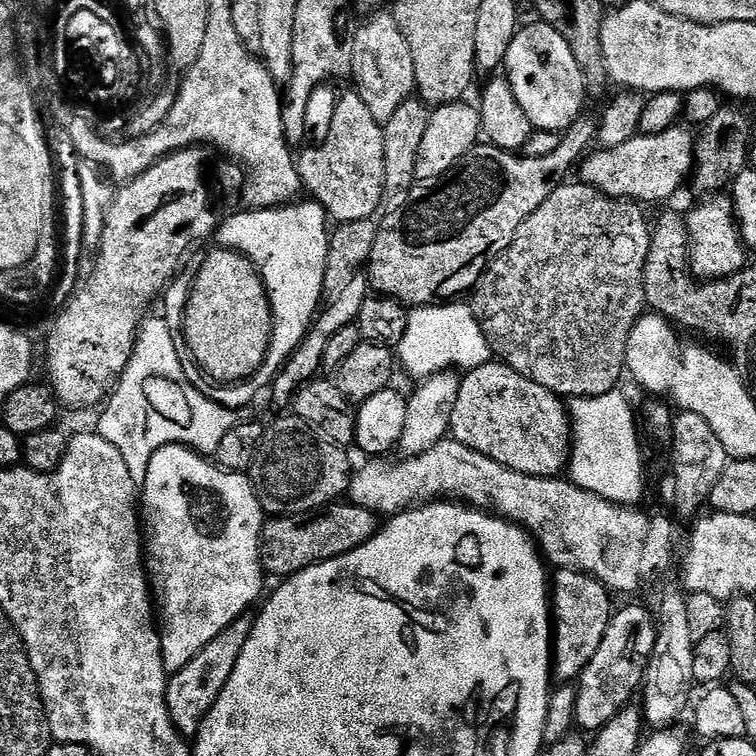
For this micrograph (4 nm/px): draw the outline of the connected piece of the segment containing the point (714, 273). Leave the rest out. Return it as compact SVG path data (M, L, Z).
M713 194L707 198L699 201L700 205L693 210L692 213L687 213L686 223L688 226L688 266L693 276L697 281L707 282L710 280L723 280L729 276L733 276L735 272L741 272L744 267L749 263L748 256L750 256L749 249L745 248L742 238L740 237L740 228L736 225L736 215L734 214L734 206L732 205L731 195L728 194Z

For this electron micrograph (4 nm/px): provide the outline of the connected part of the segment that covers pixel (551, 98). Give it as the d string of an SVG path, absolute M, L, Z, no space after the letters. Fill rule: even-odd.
M525 23L517 31L514 42L510 42L503 71L533 129L563 133L585 111L584 75L578 62L574 62L574 54L570 54L570 46L566 46L566 38L549 24L535 23Z

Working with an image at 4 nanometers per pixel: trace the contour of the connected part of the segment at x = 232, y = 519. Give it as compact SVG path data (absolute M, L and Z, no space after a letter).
M185 444L162 446L154 458L150 458L138 496L138 507L142 513L146 571L158 609L162 662L170 674L175 674L190 662L190 658L210 646L226 626L245 615L256 599L261 599L266 573L260 565L260 536L264 532L266 513L245 473L225 472L211 459L193 452Z

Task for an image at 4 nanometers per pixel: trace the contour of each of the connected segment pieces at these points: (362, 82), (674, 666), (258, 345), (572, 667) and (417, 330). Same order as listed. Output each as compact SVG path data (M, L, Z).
M377 11L365 20L368 21L357 30L352 44L350 40L350 77L356 83L353 84L354 91L360 95L362 102L366 102L370 114L384 125L390 122L402 102L413 99L416 92L414 58L391 11Z
M668 587L660 598L660 606L656 609L657 632L655 638L654 650L648 654L645 663L644 682L641 687L641 694L644 694L644 704L642 703L643 719L654 728L671 727L680 714L683 712L688 702L688 692L694 688L693 661L695 641L690 635L690 629L687 627L686 602L687 595L685 591L678 587Z
M214 247L212 253L200 264L196 281L190 284L186 310L184 311L184 341L190 346L193 361L204 371L214 387L222 390L236 389L249 379L267 358L267 348L272 336L272 312L268 301L268 291L260 271L248 261L247 255L235 248Z
M559 569L550 580L552 614L552 674L560 682L579 681L582 670L606 635L606 626L614 611L613 597L604 583L578 570Z
M440 302L435 306L409 311L406 338L398 349L398 364L416 378L427 378L435 372L467 370L489 363L494 353L471 307L464 302Z

